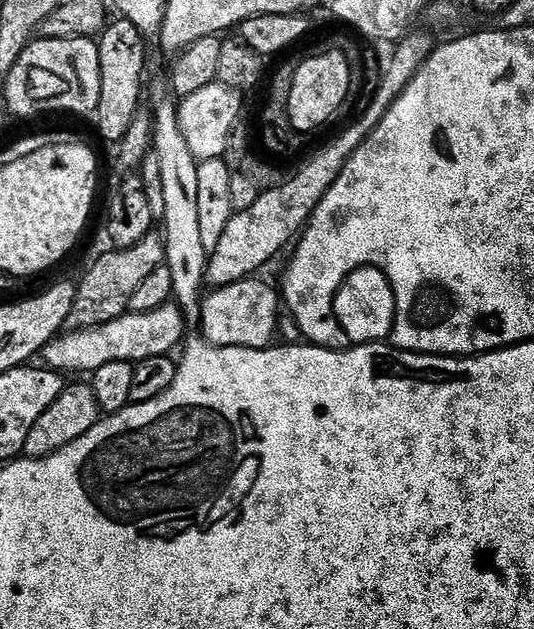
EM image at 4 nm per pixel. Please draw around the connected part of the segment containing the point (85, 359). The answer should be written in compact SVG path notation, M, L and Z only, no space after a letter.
M174 302L161 304L156 310L147 312L129 311L107 324L95 328L70 330L50 341L42 349L40 356L45 367L63 374L69 372L86 372L93 374L100 366L108 366L108 362L128 360L137 362L153 356L164 356L173 353L178 343L183 343L182 335L188 332L182 309Z

